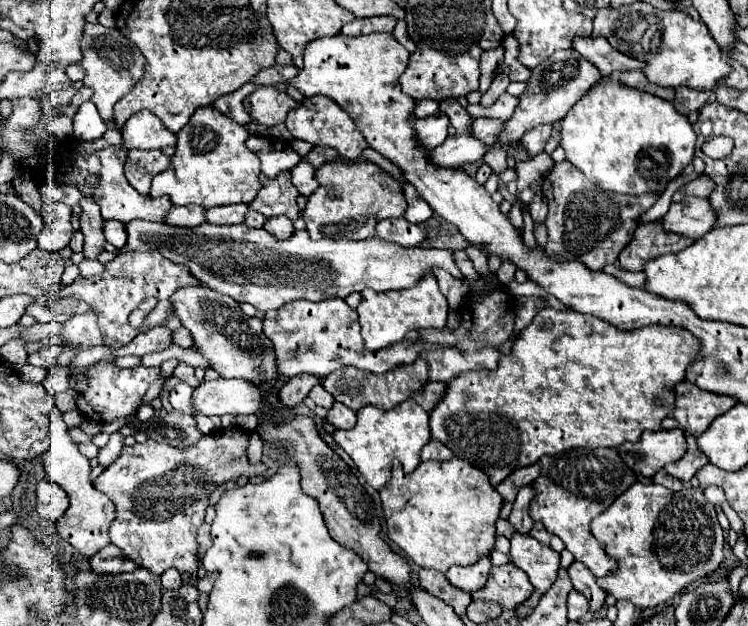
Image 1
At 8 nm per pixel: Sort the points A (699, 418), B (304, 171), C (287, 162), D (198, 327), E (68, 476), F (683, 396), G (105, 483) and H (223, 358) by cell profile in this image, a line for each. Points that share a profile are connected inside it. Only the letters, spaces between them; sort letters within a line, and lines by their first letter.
A F
B
C
D H
E
G

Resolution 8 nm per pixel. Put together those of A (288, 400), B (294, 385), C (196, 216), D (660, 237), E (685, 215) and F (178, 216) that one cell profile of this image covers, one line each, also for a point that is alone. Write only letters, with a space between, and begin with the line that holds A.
A B
C F
D
E

